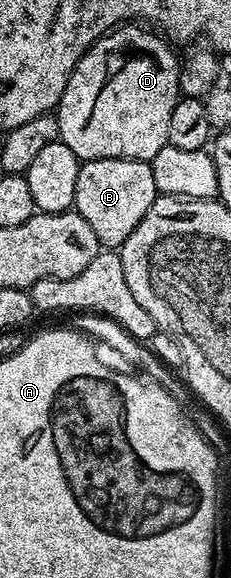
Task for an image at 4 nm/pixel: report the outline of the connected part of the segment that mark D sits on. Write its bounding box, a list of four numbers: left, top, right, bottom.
[56,23,180,162]

